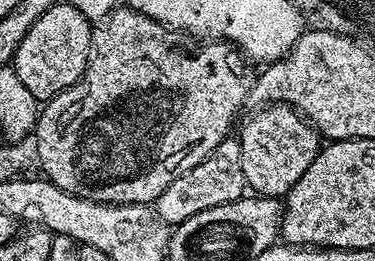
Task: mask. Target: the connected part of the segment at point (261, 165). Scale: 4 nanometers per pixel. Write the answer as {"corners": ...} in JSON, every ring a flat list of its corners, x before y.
{"corners":[[268,104,260,107,243,124,243,129,237,133,237,139,241,146,241,170,245,170,245,182,252,193,272,198,286,197,287,192,295,185,297,178,313,166,313,158,317,158,321,147,321,137,312,124,308,124,294,108,288,108,286,104]]}

